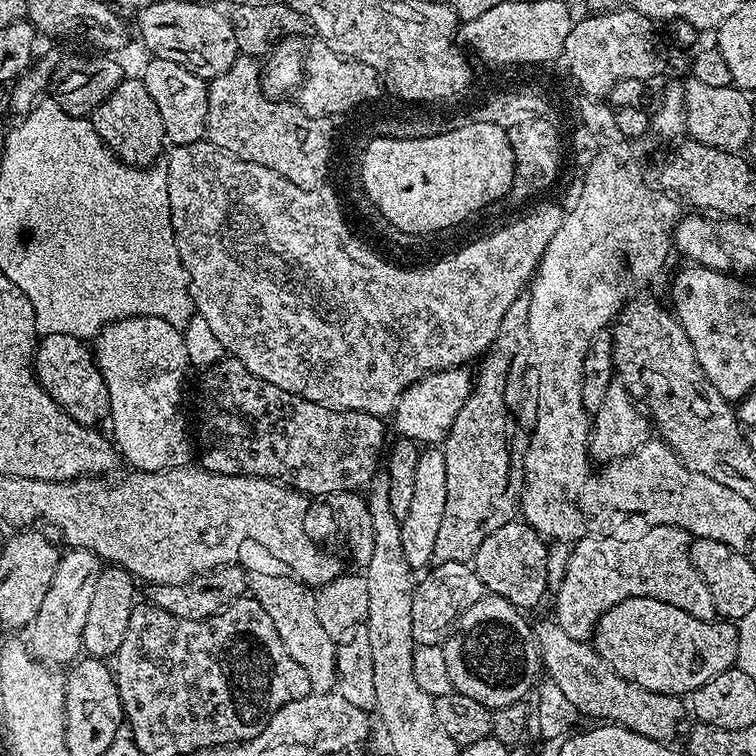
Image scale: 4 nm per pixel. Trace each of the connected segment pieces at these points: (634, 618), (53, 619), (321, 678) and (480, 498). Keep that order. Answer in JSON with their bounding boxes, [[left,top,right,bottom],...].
[[594,596,739,697],[27,548,102,666],[250,575,338,692],[433,295,532,562]]

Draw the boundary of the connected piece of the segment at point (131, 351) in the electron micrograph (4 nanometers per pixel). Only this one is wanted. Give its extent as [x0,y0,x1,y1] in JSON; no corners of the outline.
[94,316,194,472]

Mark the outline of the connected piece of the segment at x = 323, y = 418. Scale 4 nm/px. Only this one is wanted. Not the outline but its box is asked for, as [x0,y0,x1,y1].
[198,355,385,498]

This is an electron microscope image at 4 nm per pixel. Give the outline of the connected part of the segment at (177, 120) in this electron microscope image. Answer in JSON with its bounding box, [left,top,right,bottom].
[142,58,208,146]

